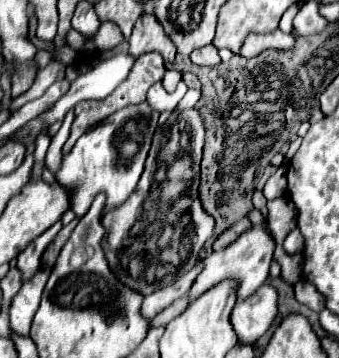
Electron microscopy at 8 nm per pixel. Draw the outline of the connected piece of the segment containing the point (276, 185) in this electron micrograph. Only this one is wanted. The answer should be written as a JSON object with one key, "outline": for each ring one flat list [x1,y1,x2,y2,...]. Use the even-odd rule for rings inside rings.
{"outline":[[279,167,265,183,263,187,263,193,267,199,275,199,275,197,281,197,285,195,287,191,287,177,285,177,285,167]]}

